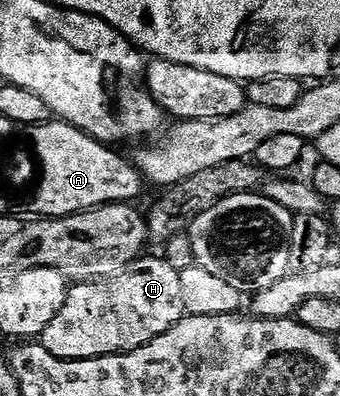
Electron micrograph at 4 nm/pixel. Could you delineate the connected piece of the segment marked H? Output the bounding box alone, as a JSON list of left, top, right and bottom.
[41,256,185,360]

